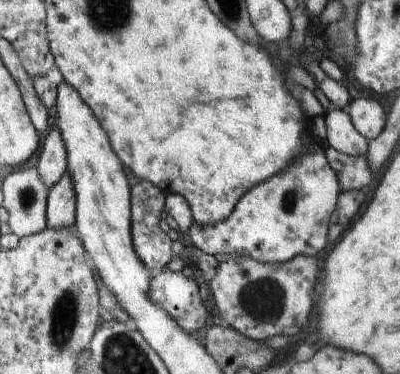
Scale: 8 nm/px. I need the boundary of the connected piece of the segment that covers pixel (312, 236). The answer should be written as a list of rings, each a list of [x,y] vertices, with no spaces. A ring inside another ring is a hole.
[[[311,143],[309,154],[296,160],[281,174],[275,175],[267,182],[247,191],[235,205],[234,211],[228,219],[201,227],[193,223],[189,237],[191,237],[194,247],[213,257],[229,254],[234,257],[242,256],[260,263],[271,264],[292,261],[298,256],[309,258],[319,255],[327,246],[329,223],[332,214],[337,209],[336,204],[341,191],[337,175],[329,166],[325,151],[317,143]]]

